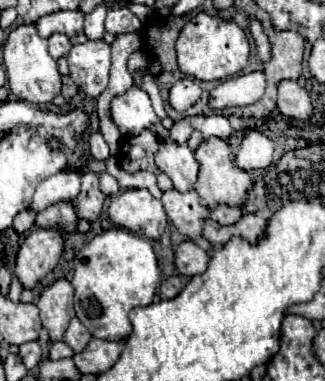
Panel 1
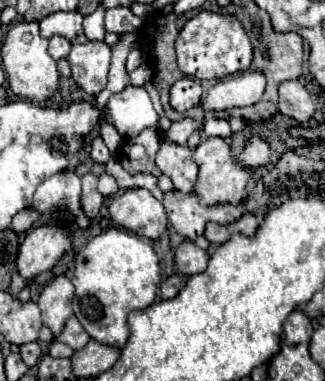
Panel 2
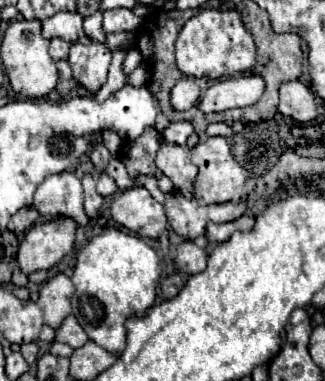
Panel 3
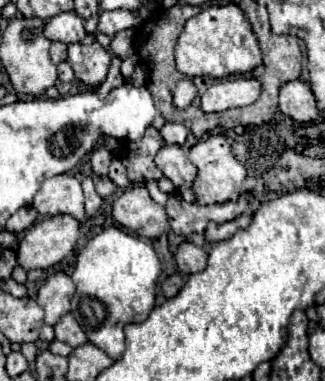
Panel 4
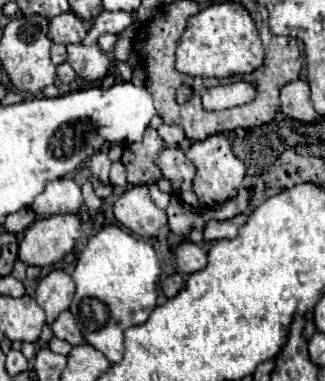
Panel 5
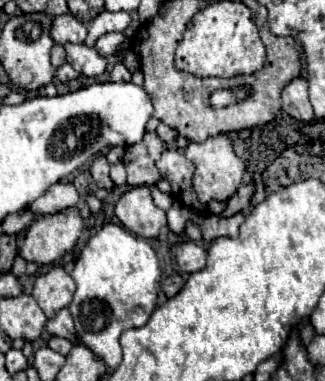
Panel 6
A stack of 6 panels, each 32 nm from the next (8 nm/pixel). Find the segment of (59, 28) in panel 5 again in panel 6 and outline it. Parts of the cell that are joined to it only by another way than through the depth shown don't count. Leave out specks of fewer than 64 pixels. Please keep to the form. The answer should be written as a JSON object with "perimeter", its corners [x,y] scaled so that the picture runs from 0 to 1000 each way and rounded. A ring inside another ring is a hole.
{"perimeter":[[[191,37],[191,42],[172,42],[166,47],[166,63],[160,63],[154,89],[160,89],[160,100],[166,100],[172,115],[197,115],[197,110],[258,115],[271,79],[222,37]]]}

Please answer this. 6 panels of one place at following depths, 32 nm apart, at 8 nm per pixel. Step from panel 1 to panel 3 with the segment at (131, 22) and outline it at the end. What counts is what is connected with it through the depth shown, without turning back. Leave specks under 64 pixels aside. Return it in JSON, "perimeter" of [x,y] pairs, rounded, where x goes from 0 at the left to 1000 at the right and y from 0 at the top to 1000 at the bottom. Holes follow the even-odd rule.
{"perimeter":[[[357,21],[357,26],[326,26],[314,52],[314,79],[326,89],[351,89],[351,84],[375,84],[375,79],[418,79],[437,63],[437,47],[412,42],[406,26],[388,21]]]}

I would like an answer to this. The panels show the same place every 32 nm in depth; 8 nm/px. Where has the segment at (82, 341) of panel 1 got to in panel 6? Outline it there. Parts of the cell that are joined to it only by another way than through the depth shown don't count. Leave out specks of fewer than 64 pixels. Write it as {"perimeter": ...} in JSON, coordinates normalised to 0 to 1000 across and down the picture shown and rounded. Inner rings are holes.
{"perimeter":[[[191,808],[166,824],[166,835],[154,835],[142,845],[142,866],[160,877],[160,882],[185,882],[185,887],[203,887],[215,892],[222,903],[234,903],[234,866],[228,866],[228,840],[215,829],[215,814],[209,808]]]}

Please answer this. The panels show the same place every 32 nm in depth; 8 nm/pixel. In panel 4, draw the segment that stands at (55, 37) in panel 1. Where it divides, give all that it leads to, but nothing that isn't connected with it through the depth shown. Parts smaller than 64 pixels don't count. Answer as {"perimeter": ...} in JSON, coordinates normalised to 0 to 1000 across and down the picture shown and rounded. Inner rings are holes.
{"perimeter":[[[160,110],[160,126],[154,126],[154,147],[160,147],[160,163],[166,168],[185,168],[203,157],[203,115],[191,110]]]}

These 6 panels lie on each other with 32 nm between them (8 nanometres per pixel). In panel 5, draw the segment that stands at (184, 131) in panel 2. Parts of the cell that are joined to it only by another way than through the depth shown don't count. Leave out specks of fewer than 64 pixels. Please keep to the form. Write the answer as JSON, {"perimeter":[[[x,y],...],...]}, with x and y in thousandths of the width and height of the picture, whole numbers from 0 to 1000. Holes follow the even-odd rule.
{"perimeter":[[[498,325],[498,331],[486,336],[486,352],[492,352],[492,362],[498,362],[517,383],[535,383],[535,378],[548,378],[548,373],[566,362],[560,336],[517,331],[517,325]]]}

